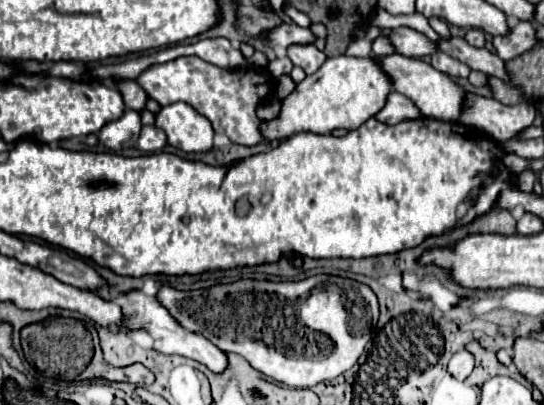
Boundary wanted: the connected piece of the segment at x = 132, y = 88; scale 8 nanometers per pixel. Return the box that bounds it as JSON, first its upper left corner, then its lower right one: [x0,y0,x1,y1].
[117,79,147,111]

